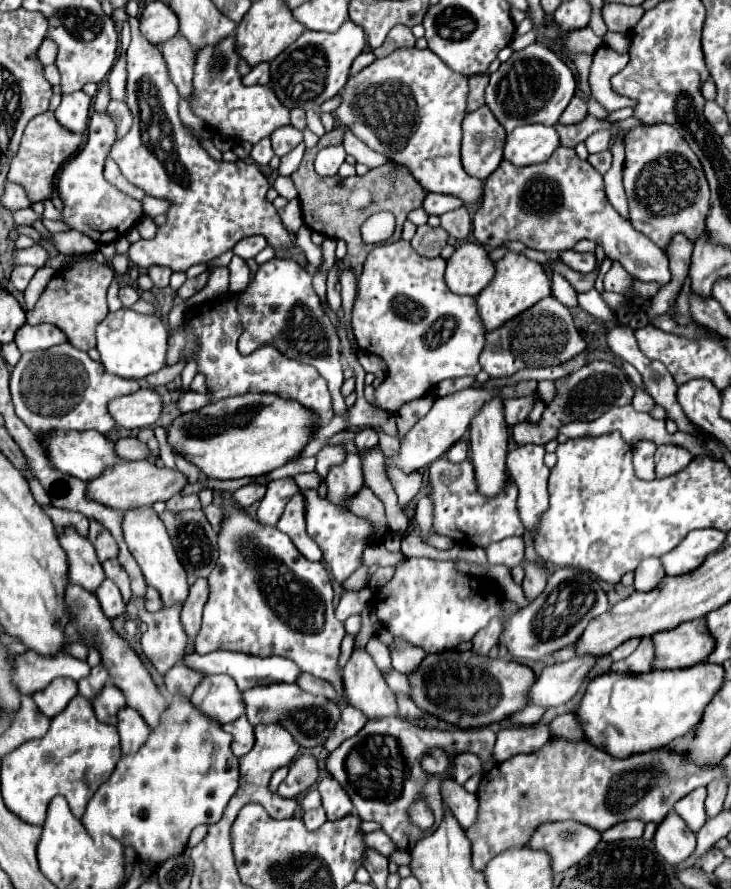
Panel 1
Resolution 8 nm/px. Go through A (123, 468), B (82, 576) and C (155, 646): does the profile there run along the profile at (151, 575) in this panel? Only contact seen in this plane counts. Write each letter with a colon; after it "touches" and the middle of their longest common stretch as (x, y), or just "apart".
A: touches (137, 508)
B: apart
C: touches (173, 605)

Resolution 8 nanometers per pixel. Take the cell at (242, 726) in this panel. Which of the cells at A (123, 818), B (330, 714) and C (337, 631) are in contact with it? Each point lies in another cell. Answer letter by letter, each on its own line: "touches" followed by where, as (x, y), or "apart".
A: touches (230, 742)
B: touches (248, 720)
C: apart

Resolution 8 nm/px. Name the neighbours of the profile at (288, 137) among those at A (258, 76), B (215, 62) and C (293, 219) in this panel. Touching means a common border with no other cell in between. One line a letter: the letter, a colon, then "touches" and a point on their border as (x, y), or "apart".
A: apart
B: touches (278, 128)
C: apart

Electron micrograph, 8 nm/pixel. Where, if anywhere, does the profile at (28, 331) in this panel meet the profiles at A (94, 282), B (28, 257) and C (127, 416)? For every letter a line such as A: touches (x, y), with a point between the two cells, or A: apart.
A: touches (52, 325)
B: apart
C: apart

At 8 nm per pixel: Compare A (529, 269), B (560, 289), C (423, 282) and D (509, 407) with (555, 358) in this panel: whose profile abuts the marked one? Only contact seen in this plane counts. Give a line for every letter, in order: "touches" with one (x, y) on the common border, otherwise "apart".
A: touches (519, 313)
B: touches (559, 301)
C: touches (480, 352)
D: apart

